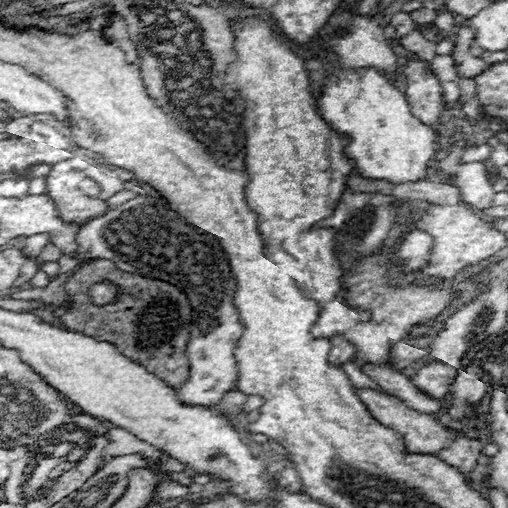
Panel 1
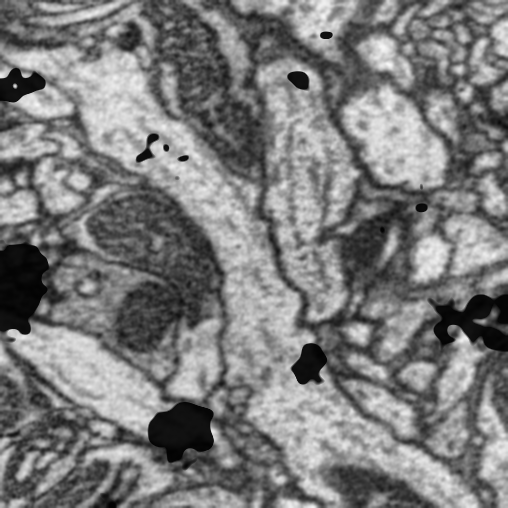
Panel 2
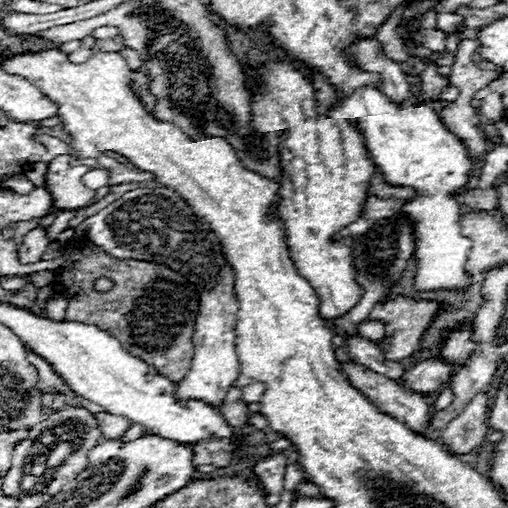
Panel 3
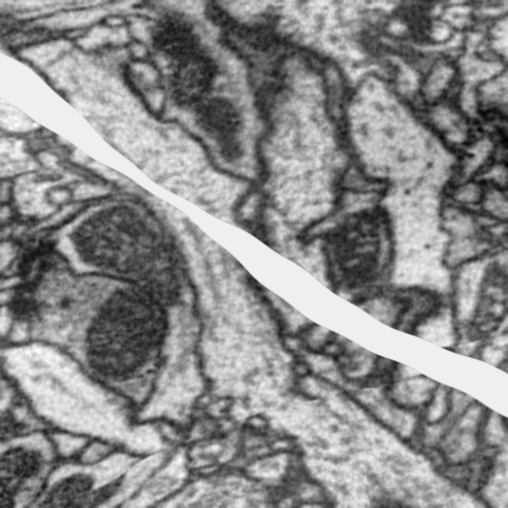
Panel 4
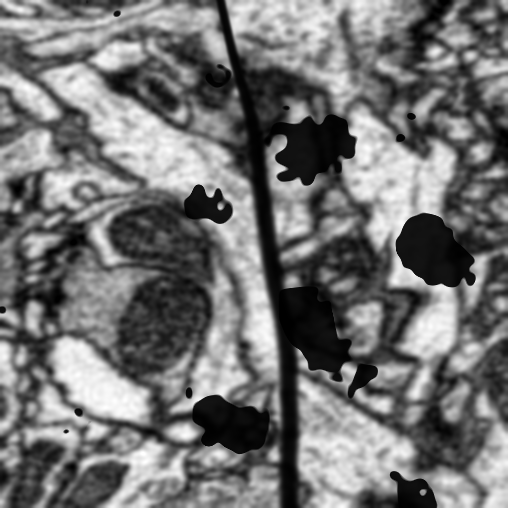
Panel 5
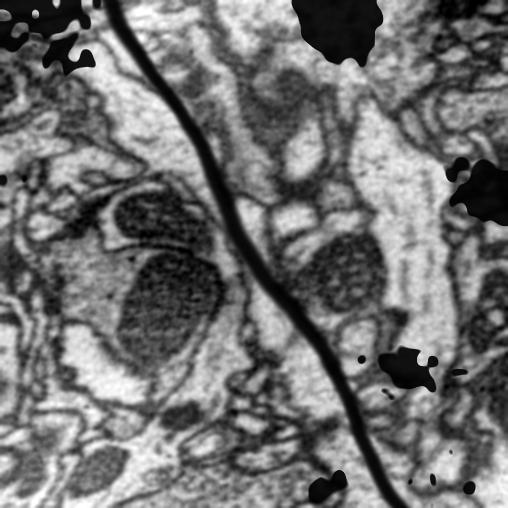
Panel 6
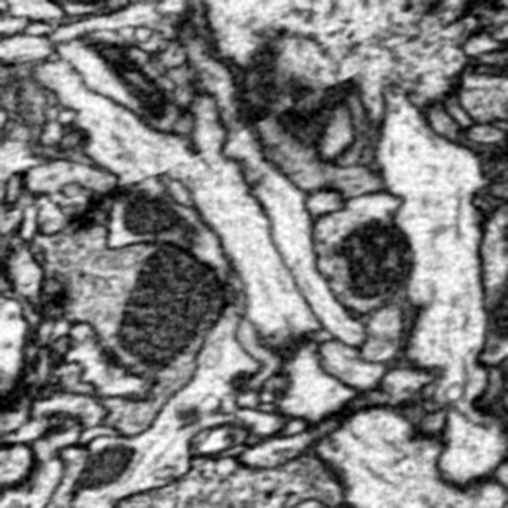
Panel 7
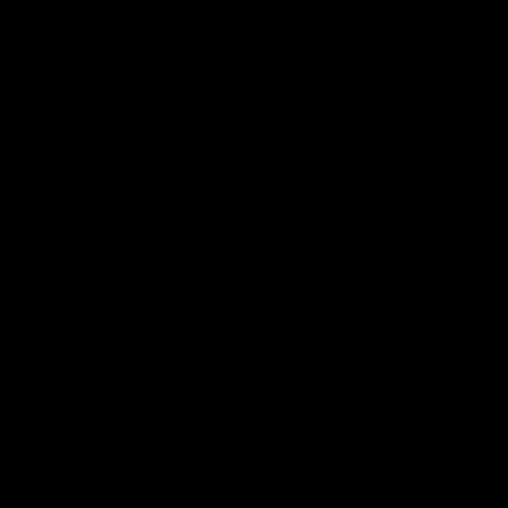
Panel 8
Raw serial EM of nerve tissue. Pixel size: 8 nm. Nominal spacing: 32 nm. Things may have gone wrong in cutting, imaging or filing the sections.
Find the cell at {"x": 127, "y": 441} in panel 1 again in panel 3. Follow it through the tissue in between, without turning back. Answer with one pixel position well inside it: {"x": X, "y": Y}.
{"x": 111, "y": 427}

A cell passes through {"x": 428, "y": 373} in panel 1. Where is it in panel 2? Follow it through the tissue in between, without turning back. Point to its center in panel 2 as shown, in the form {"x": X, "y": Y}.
{"x": 418, "y": 376}

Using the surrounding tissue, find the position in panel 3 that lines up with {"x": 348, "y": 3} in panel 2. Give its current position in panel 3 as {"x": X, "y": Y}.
{"x": 334, "y": 5}

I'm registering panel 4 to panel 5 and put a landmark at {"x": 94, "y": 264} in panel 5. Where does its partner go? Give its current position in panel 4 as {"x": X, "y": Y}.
{"x": 64, "y": 270}

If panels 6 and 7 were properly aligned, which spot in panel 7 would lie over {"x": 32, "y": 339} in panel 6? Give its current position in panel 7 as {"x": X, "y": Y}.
{"x": 37, "y": 337}

